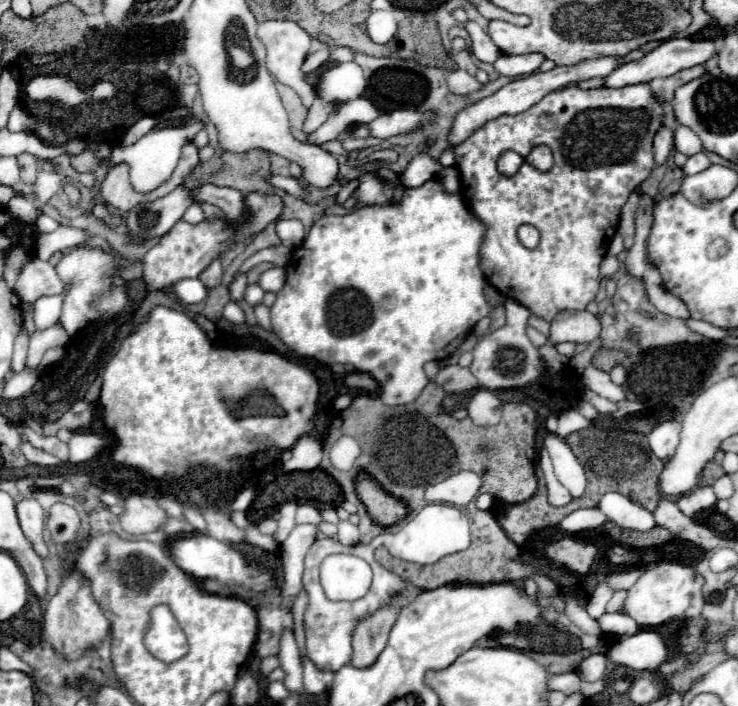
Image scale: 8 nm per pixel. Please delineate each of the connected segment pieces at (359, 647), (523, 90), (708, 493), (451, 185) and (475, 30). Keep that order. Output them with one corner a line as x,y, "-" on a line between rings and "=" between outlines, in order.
385,606
363,620
353,634
353,658
355,668
369,668
379,658
379,652
387,646
389,632
397,620
397,610
=
599,58
599,60
581,62
581,64
575,64
575,66
559,66
559,68
553,68
551,72
537,72
537,74
529,74
525,78
517,78
517,80
507,82
499,92
471,104
471,108
463,108
463,112
459,112
459,116
455,116
455,124
451,126
451,144
449,146
451,148
459,146
463,140
467,140
471,136
471,132
479,130
483,124
499,118
499,116
513,116
513,114
525,112
527,108
537,104
545,94
549,94
553,90
565,88
573,82
595,78
595,76
601,76
601,78
609,76
619,66
619,60
621,58
=
701,486
697,488
695,492
691,494
685,494
677,500
677,506
679,510
689,516
689,518
695,518
699,512
705,512
705,510
711,510
713,506
717,504
717,496
713,494
713,488
711,486
=
451,166
451,168
441,168
439,174
437,174
437,180
439,184
443,184
443,190
449,192
449,194
455,194
461,184
459,184
459,172
=
467,22
465,28
467,28
467,32
469,32
471,38
473,38
473,54
475,54
481,62
491,62
491,64
493,64
493,62
499,58
501,50
491,42
491,38
489,38
475,22

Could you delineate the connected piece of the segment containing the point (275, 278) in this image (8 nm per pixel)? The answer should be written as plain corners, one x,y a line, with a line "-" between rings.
271,268
267,272
263,272
259,276
259,282
257,282
265,292
279,292
285,284
285,270
283,268

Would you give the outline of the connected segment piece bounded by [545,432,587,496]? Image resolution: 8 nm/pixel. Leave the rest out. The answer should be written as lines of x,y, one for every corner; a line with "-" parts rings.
549,432
545,436
545,448
551,454
559,482
571,490
573,496
584,494
587,484
585,471
582,464
577,462
577,458
573,456
573,452
569,450
569,446
559,436

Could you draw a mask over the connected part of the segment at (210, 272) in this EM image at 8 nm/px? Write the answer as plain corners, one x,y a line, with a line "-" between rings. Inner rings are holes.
215,258
215,260
201,272
199,280
201,280
207,288
215,288
215,286
221,284
221,280
223,280
223,268
221,268
219,258

